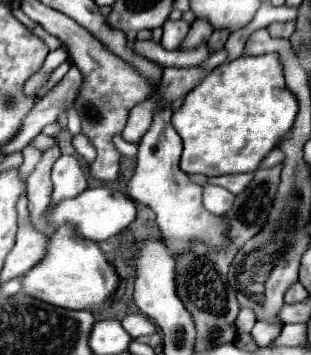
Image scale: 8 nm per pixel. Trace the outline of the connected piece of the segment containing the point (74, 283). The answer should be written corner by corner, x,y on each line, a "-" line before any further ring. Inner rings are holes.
69,226
59,228
47,242
47,250
41,262
29,268
21,276
21,290
41,302
69,308
87,310
93,306
103,306
117,288
117,274
109,264
107,256
91,240
81,240
73,234

